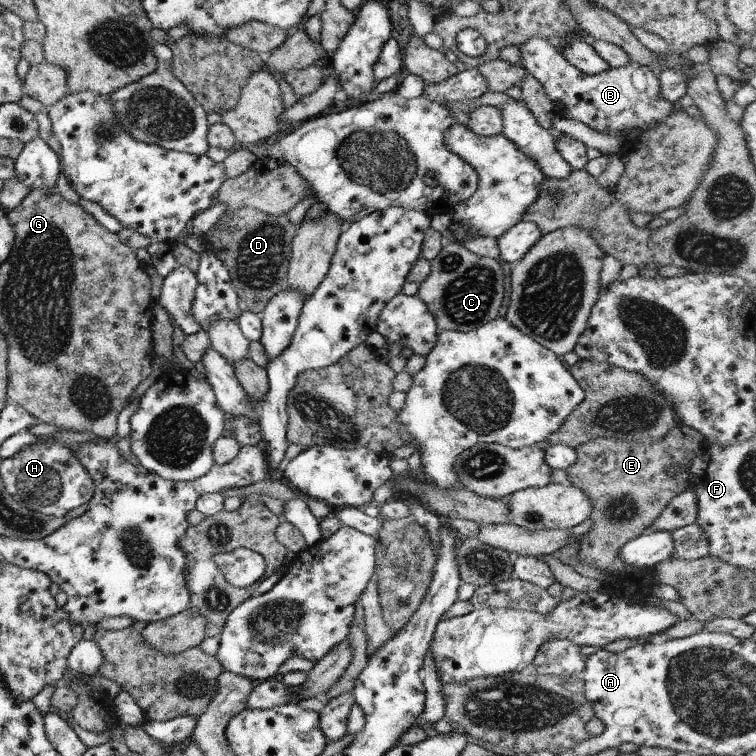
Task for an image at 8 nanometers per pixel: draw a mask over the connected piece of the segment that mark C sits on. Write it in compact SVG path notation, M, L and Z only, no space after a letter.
M443 243L439 254L429 261L429 274L418 284L415 294L425 304L438 331L466 333L497 317L503 298L500 263L469 252L462 243Z

